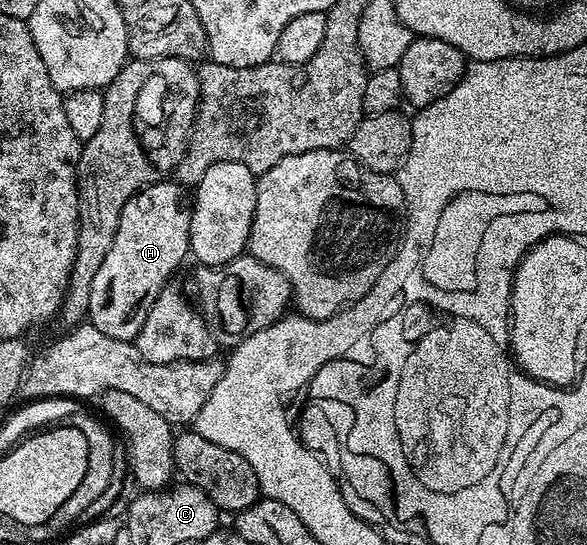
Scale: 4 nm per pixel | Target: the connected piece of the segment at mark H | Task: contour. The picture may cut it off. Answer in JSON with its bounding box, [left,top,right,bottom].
[87,179,192,341]

